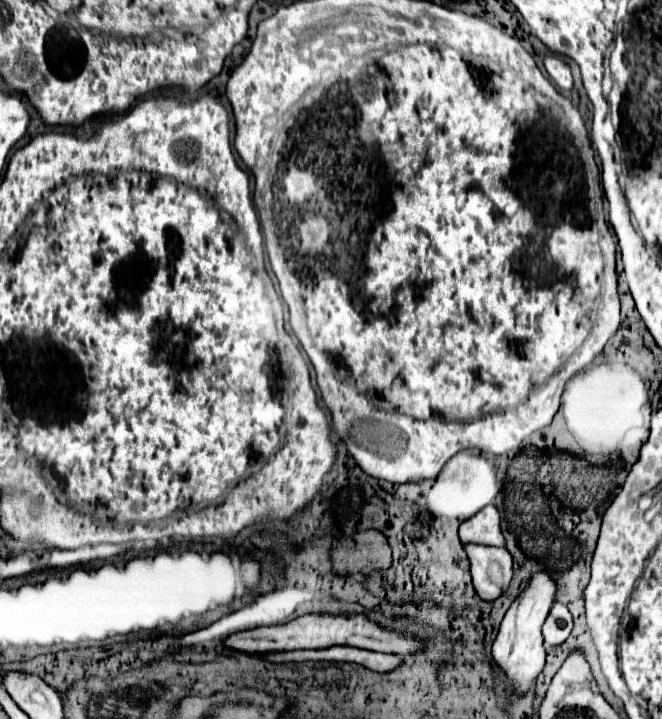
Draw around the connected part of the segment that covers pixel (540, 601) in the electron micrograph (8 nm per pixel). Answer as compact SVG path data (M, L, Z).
M539 572L533 574L531 584L519 598L511 604L507 610L499 634L493 642L493 660L497 666L503 670L511 684L511 698L523 698L531 688L535 686L539 674L545 668L545 648L543 648L543 636L541 636L541 626L551 610L551 604L555 600L555 582L551 580L549 574Z

